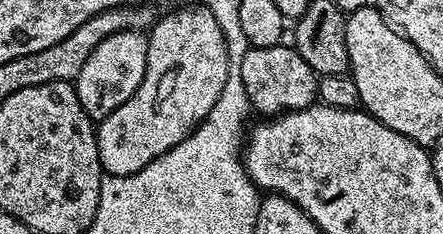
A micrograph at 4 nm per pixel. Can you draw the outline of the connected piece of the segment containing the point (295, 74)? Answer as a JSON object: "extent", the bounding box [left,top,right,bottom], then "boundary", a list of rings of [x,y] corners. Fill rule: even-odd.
{"extent":[241,44,319,116],"boundary":[[[287,44],[269,48],[253,46],[247,51],[245,60],[241,60],[241,84],[245,84],[245,96],[249,96],[252,111],[259,116],[304,110],[316,101],[319,81],[315,70],[309,68],[302,56]]]}

